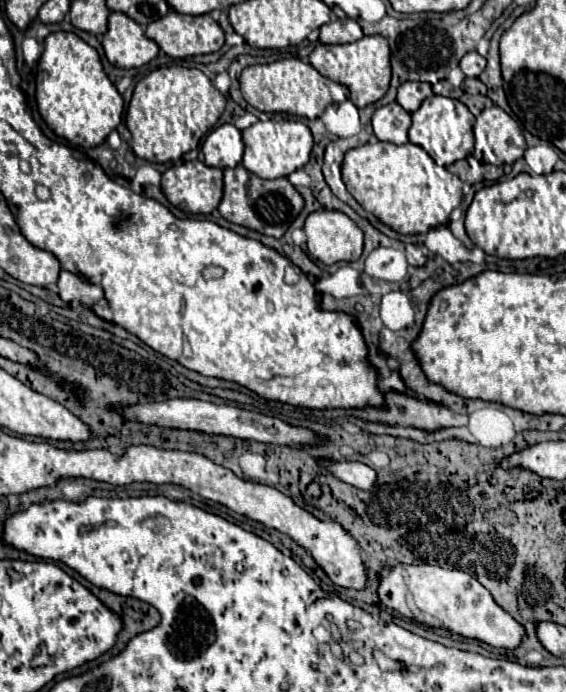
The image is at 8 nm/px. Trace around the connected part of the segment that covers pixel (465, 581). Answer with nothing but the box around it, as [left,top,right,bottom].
[378,564,524,648]

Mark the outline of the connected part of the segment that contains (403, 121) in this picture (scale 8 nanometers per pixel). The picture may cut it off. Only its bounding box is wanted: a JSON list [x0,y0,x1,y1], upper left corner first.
[372,102,412,144]

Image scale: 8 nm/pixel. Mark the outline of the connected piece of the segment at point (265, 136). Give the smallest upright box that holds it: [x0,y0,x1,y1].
[242,120,312,178]

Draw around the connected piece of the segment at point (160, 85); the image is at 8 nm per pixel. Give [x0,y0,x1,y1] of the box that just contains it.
[126,68,224,164]

